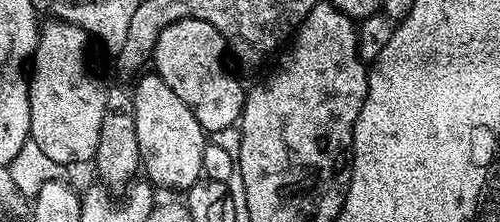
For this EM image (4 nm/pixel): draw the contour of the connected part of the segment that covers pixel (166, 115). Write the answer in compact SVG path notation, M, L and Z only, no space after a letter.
M156 72L140 75L137 90L132 91L135 136L139 136L139 156L144 177L154 187L165 190L188 191L202 177L203 148L207 131L195 120L191 108L175 96L171 84L164 82Z

